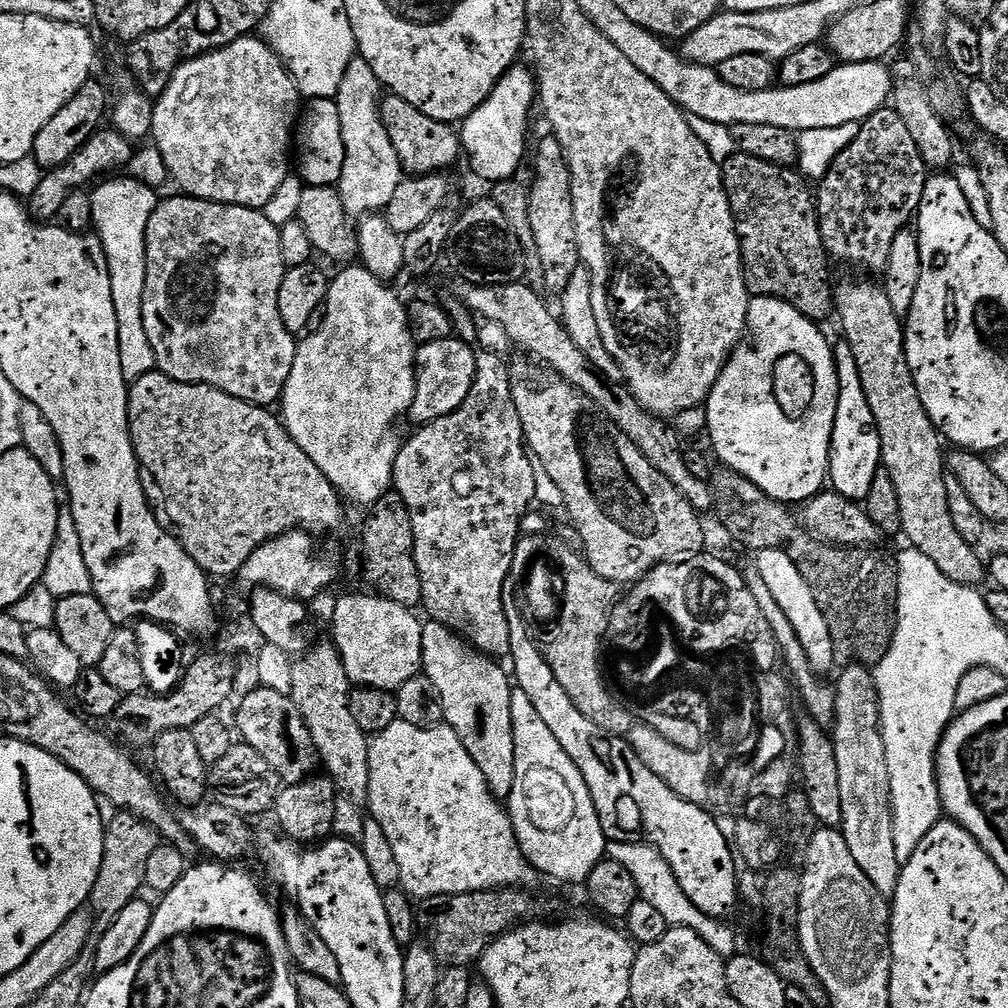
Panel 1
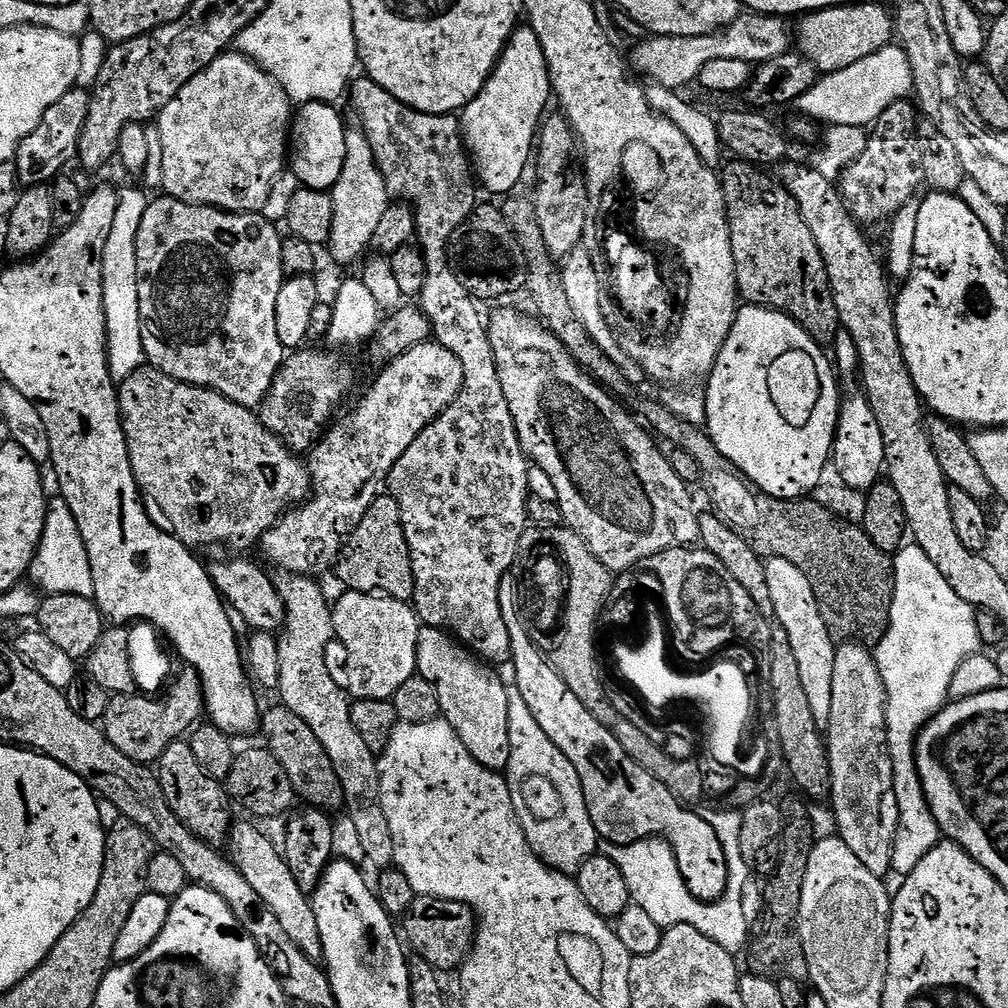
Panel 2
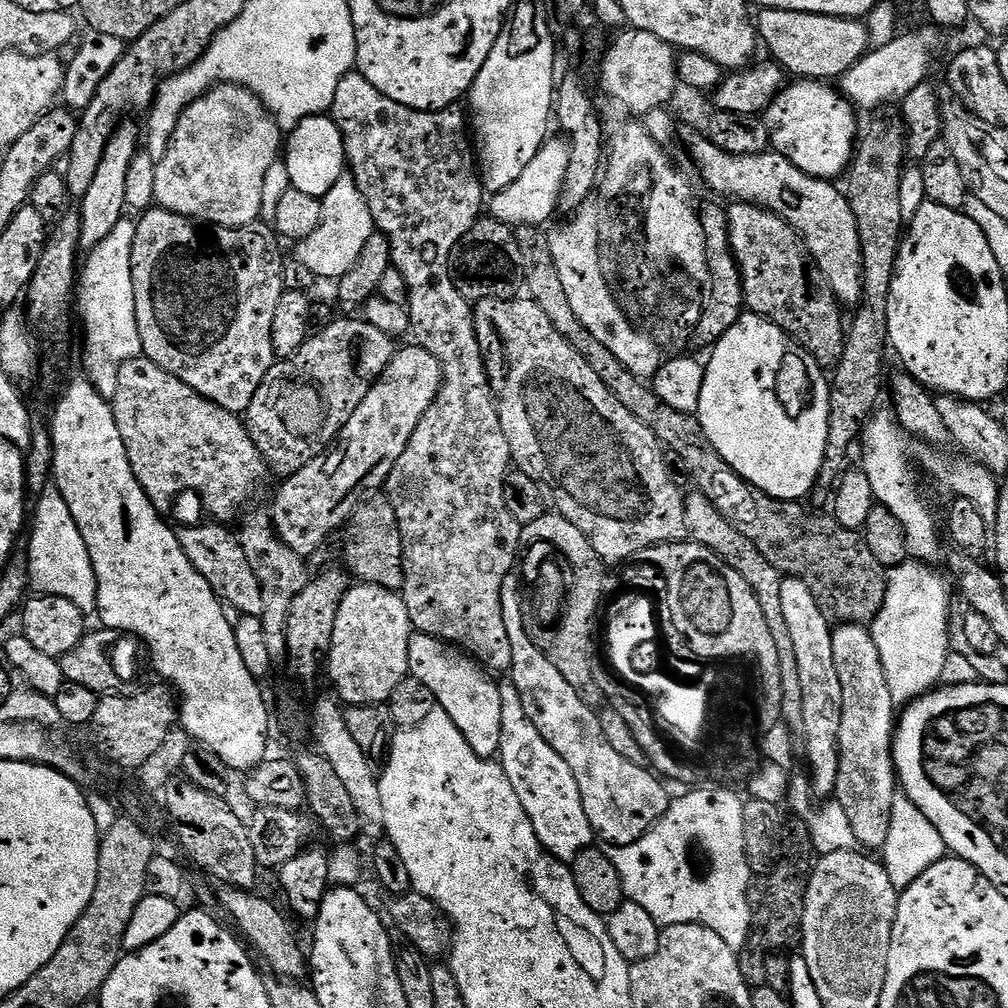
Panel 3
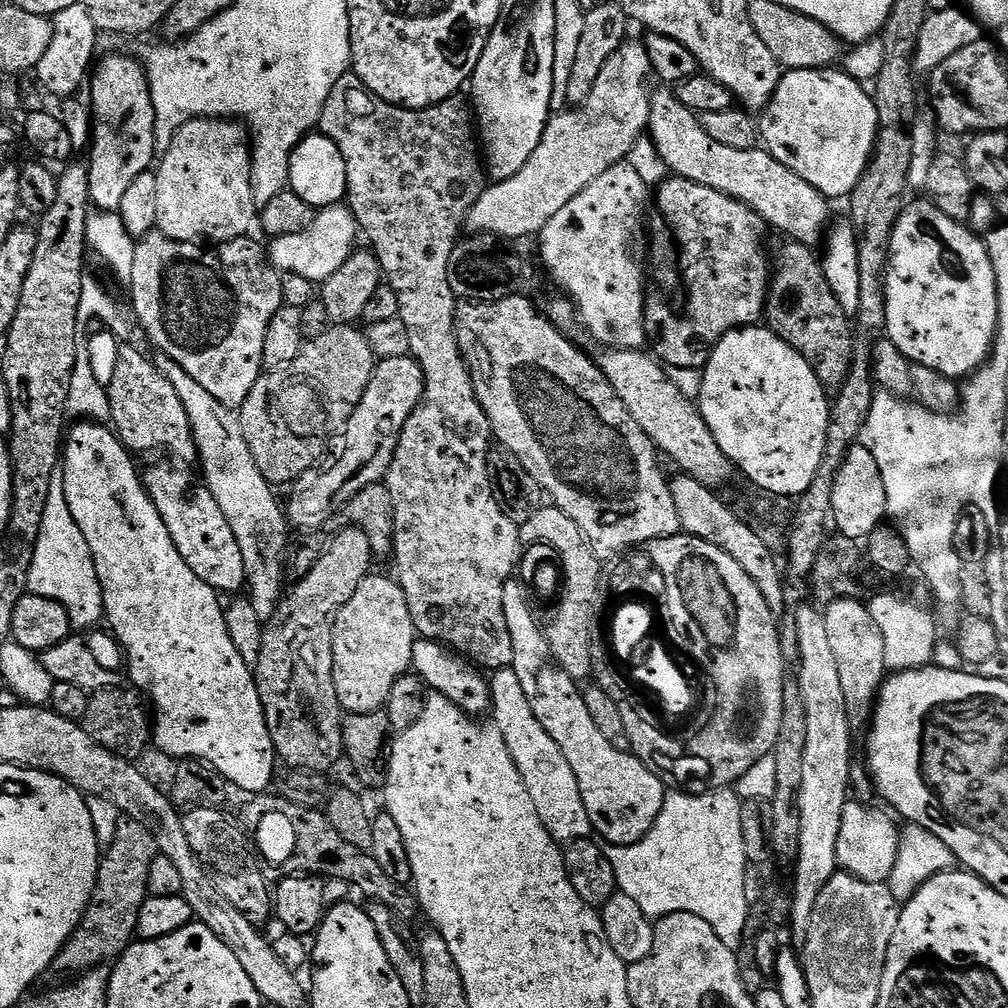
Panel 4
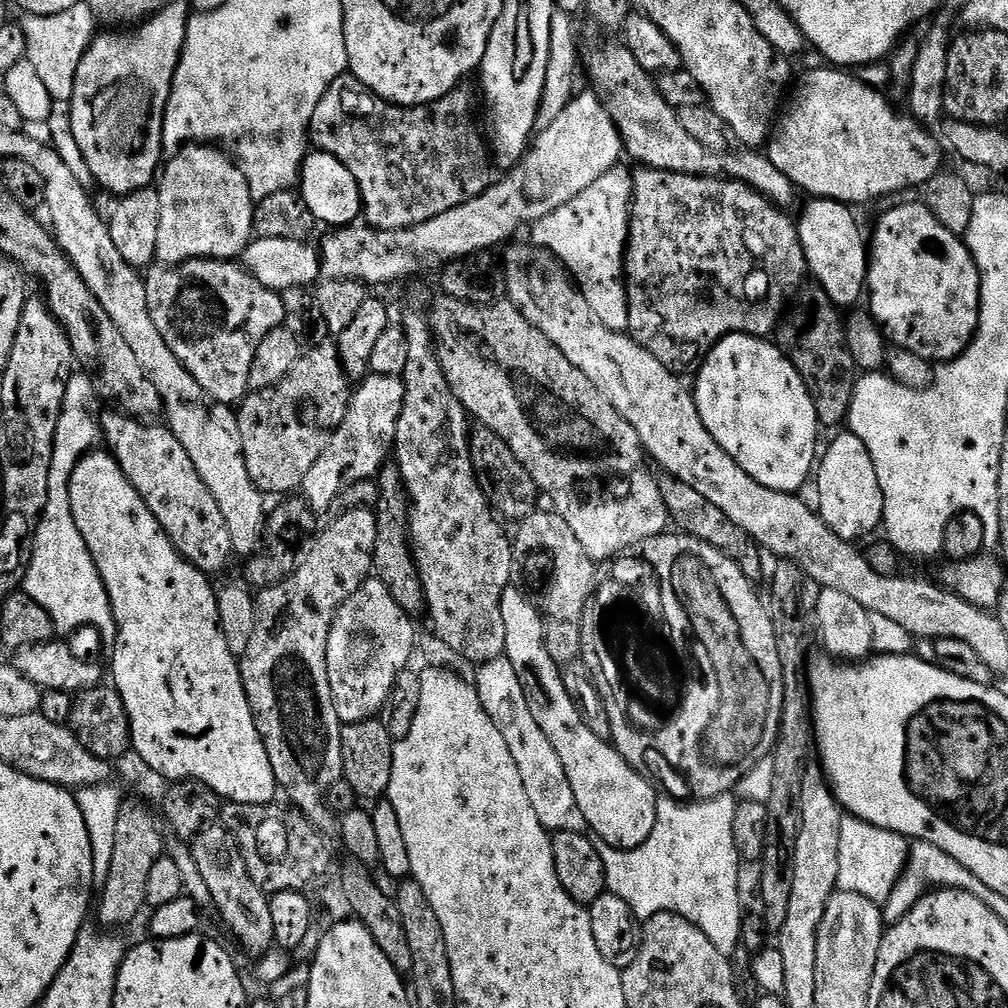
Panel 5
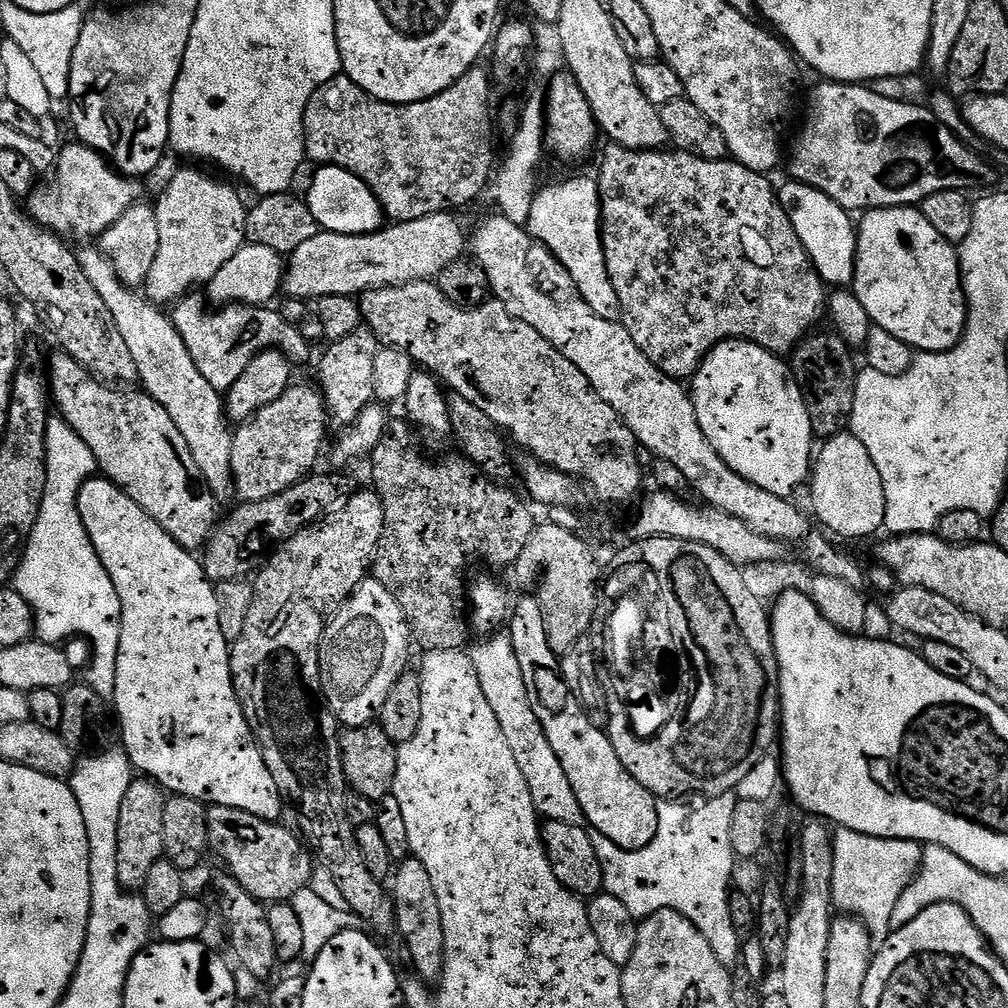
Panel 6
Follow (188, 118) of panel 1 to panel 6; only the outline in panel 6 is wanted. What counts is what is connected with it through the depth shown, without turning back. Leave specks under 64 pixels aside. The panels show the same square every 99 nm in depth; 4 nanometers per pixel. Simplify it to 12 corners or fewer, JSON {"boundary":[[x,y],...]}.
{"boundary":[[182,169],[154,207],[142,288],[165,306],[207,285],[246,242],[230,185]]}

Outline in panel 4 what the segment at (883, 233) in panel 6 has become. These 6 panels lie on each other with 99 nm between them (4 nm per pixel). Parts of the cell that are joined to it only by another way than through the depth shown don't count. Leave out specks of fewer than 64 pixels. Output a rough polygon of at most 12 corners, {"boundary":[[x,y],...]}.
{"boundary":[[927,199],[900,213],[887,339],[966,378],[994,346],[987,243]]}

